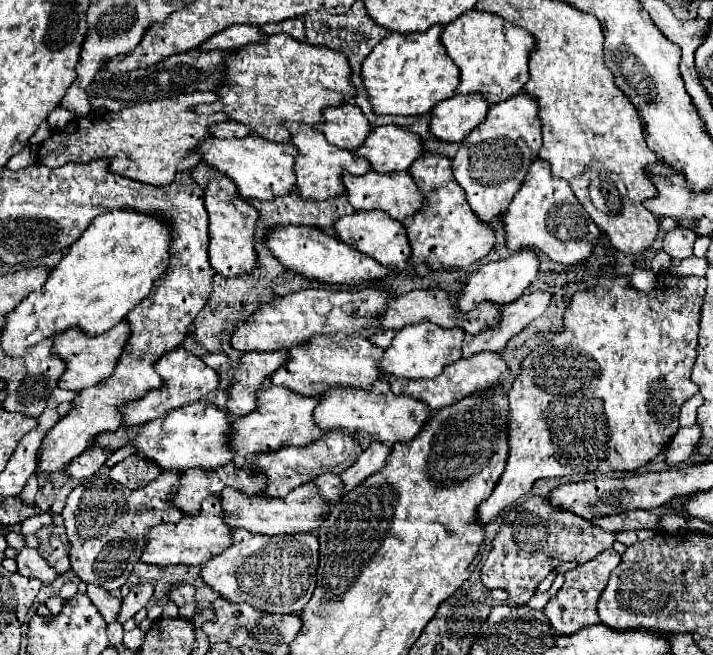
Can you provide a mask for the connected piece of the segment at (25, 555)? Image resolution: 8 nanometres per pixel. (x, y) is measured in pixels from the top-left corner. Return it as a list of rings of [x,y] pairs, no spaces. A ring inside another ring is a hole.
[[[22,548],[16,556],[16,562],[18,574],[22,576],[40,578],[46,584],[50,584],[56,576],[56,570],[50,566],[50,562],[46,562],[46,558],[42,558],[42,554],[38,554],[36,548]]]

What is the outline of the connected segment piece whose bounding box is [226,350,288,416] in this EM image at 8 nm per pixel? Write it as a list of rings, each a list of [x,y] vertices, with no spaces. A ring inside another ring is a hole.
[[[282,350],[276,352],[246,352],[240,360],[240,366],[234,374],[234,384],[230,388],[228,412],[234,416],[244,416],[258,406],[258,390],[262,382],[274,374],[280,366],[286,364],[288,354]]]

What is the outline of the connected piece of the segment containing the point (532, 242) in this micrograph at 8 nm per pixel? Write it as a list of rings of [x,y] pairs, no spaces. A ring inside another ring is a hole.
[[[544,160],[532,162],[520,190],[504,212],[504,224],[506,246],[510,246],[510,250],[534,246],[540,248],[552,262],[564,266],[574,266],[588,260],[596,246],[596,240],[600,238],[600,228],[576,200],[572,188],[564,180],[554,178],[550,164]]]

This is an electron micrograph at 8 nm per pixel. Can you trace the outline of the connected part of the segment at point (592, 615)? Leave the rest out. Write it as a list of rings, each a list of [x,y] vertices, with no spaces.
[[[606,548],[604,552],[600,552],[598,556],[594,556],[592,560],[580,564],[576,570],[570,570],[564,574],[564,586],[550,598],[550,602],[544,608],[544,614],[548,616],[550,624],[554,626],[554,630],[558,634],[574,634],[590,624],[598,624],[598,598],[602,594],[602,590],[606,588],[606,582],[610,578],[610,572],[620,564],[620,554],[614,548]]]

